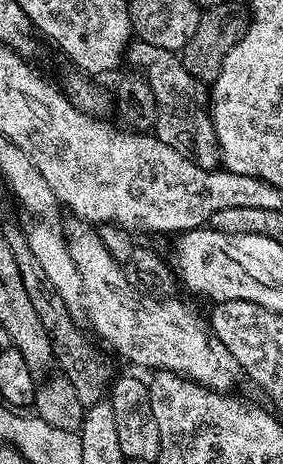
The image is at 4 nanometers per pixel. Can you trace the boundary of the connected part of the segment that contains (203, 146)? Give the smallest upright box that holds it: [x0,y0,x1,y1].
[125,38,215,165]

